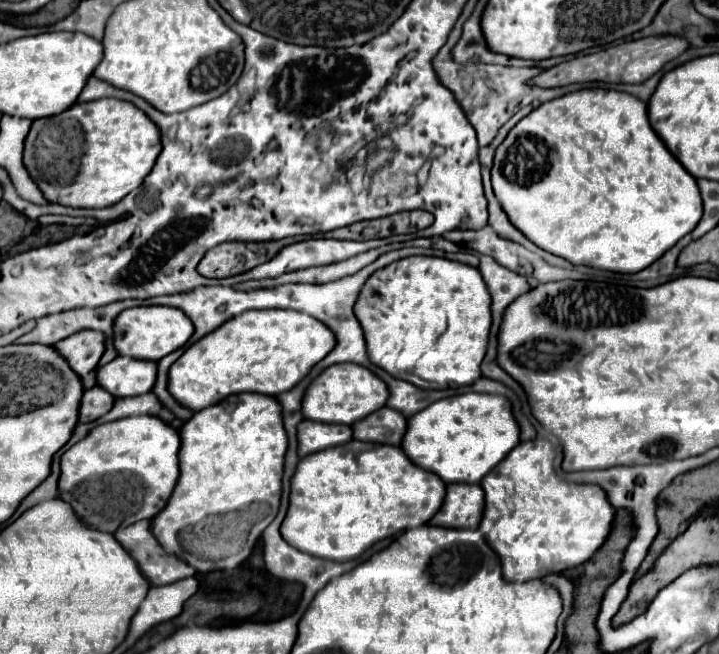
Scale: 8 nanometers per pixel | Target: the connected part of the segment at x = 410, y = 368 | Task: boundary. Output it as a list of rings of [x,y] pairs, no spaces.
[[[405,257],[377,269],[365,281],[353,311],[363,329],[373,365],[419,389],[457,389],[481,377],[479,365],[485,357],[491,327],[489,305],[491,295],[475,267],[441,257]]]

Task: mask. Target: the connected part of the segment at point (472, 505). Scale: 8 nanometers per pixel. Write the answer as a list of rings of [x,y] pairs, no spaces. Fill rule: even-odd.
[[[449,483],[441,509],[431,517],[427,525],[449,529],[477,529],[483,513],[483,489],[481,485]]]

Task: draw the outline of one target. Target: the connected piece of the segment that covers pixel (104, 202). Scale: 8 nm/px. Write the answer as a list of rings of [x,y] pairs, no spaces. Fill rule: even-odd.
[[[97,99],[33,121],[25,139],[23,165],[47,201],[65,207],[103,209],[119,203],[143,183],[159,151],[159,129],[141,109],[127,101]]]

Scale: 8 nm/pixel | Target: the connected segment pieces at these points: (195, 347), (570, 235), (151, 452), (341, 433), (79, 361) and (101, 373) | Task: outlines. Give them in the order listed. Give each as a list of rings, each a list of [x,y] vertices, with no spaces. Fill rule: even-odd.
[[[289,309],[247,311],[193,343],[171,365],[169,393],[191,411],[201,411],[235,393],[275,397],[299,383],[333,347],[335,337],[331,329],[307,313]]]
[[[583,89],[583,91],[573,91],[563,97],[551,99],[541,103],[537,109],[533,109],[527,117],[523,117],[505,137],[505,141],[495,149],[493,157],[493,167],[491,167],[491,185],[495,191],[495,197],[499,199],[503,211],[507,213],[509,221],[537,247],[543,251],[549,251],[557,257],[563,257],[571,261],[573,265],[587,265],[595,269],[605,269],[605,271],[615,271],[615,273],[637,273],[645,267],[649,267],[653,261],[657,261],[667,249],[671,249],[681,237],[691,233],[701,215],[703,215],[703,203],[701,195],[695,183],[695,177],[677,163],[677,159],[669,153],[665,143],[659,139],[659,135],[651,129],[647,121],[647,103],[637,99],[635,95],[615,91],[615,89]]]
[[[133,415],[125,419],[117,419],[111,423],[103,423],[93,427],[87,437],[83,437],[79,443],[75,443],[71,449],[67,449],[61,457],[61,475],[57,483],[59,499],[69,503],[75,515],[85,521],[89,527],[105,533],[115,533],[121,527],[133,525],[141,519],[151,519],[157,515],[179,477],[179,433],[165,425],[161,419],[151,415]]]
[[[305,419],[297,425],[297,455],[305,457],[309,453],[347,443],[351,441],[351,435],[353,431],[349,425],[331,425]]]
[[[79,331],[77,335],[57,343],[55,349],[79,377],[85,377],[101,359],[105,351],[105,337],[101,331]]]
[[[119,357],[97,369],[97,385],[115,399],[149,393],[157,377],[157,363]]]

